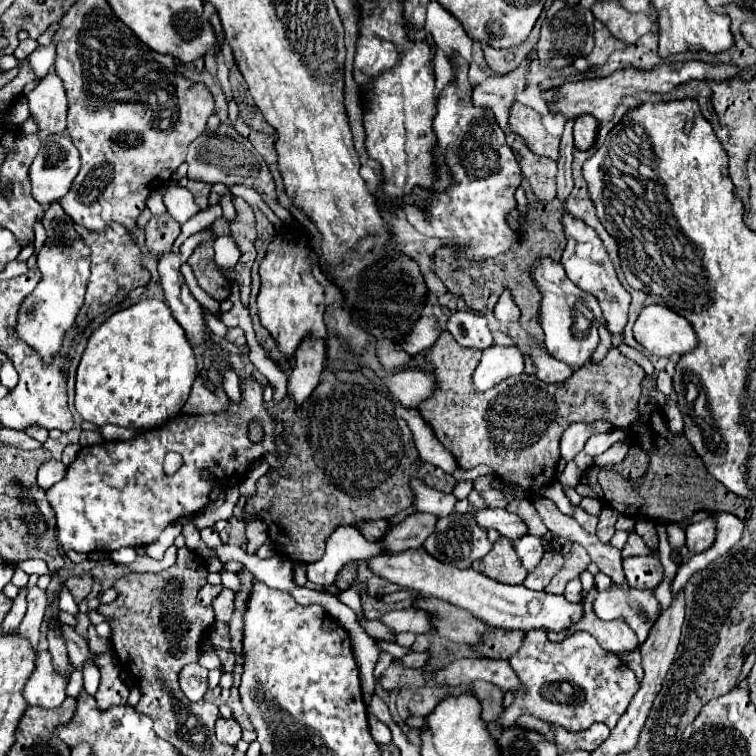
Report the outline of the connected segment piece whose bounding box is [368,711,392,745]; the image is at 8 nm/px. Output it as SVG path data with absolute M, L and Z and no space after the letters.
M368 711L368 723L370 723L370 731L372 731L372 737L376 739L376 743L380 743L380 745L392 743L392 733L390 733L390 729L388 729L384 723L380 723L370 711Z

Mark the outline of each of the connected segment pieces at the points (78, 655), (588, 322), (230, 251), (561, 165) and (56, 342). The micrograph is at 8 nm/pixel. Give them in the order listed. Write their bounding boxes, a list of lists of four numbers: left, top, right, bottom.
[[62,625,94,669],[532,259,602,371],[214,235,242,271],[556,153,574,201],[16,241,90,365]]

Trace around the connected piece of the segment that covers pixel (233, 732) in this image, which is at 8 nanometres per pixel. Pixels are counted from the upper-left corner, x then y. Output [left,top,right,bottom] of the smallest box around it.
[216,717,242,745]

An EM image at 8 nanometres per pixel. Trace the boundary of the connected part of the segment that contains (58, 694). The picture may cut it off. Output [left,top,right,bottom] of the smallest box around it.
[24,651,68,709]

